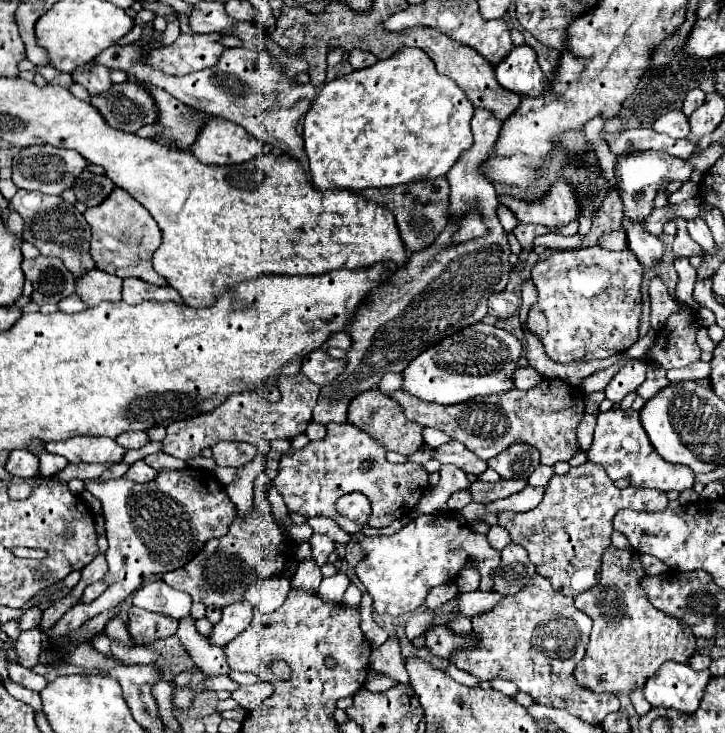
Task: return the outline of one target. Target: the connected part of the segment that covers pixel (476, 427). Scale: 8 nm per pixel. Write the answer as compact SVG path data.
M543 380L541 386L531 390L511 390L507 394L471 398L457 406L421 402L421 398L405 394L405 390L397 390L389 396L399 402L403 414L411 422L445 432L483 460L497 456L513 442L533 444L541 452L541 464L547 466L553 466L559 460L567 462L579 452L577 426L585 414L585 394L577 386L569 388L563 380Z

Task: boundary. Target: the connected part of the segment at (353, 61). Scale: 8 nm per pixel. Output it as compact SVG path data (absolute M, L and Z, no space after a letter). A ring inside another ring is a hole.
M355 48L355 50L351 50L349 52L349 64L357 70L357 68L365 68L365 66L373 66L377 62L377 58L371 54L371 52L367 52L367 50L359 50L359 48Z

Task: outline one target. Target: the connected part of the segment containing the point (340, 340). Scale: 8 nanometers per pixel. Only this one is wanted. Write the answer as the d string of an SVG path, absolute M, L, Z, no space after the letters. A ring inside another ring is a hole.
M339 332L339 334L333 334L333 336L329 338L329 342L323 344L321 350L327 351L331 347L343 348L343 350L349 350L349 334L345 334L345 332Z

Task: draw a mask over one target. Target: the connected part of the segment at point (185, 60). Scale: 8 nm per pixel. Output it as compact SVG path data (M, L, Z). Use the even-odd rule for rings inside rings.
M179 34L179 38L171 46L151 52L147 58L151 66L157 66L167 74L187 74L193 70L203 70L207 66L213 66L219 54L223 52L223 46L217 40L219 40L219 34Z

